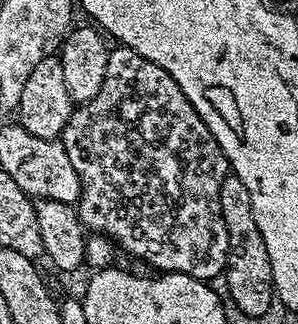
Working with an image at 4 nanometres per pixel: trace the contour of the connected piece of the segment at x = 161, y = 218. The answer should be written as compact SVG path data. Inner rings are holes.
M120 44L114 45L109 52L103 86L95 96L80 103L74 109L71 120L66 124L65 131L59 140L65 145L67 157L71 160L75 172L79 172L81 197L77 199L75 205L86 231L92 232L94 235L108 235L124 253L126 250L127 253L142 258L147 265L154 266L157 269L154 271L157 272L186 274L202 280L220 279L224 275L225 267L229 264L229 237L227 236L227 224L223 224L223 212L219 208L219 188L223 188L223 180L231 173L229 162L219 148L215 136L211 136L207 124L203 124L199 112L195 112L191 100L187 100L187 96L183 96L183 88L179 88L179 84L175 84L173 77L163 68L159 68L159 64L139 56L139 52L135 52L131 48Z

